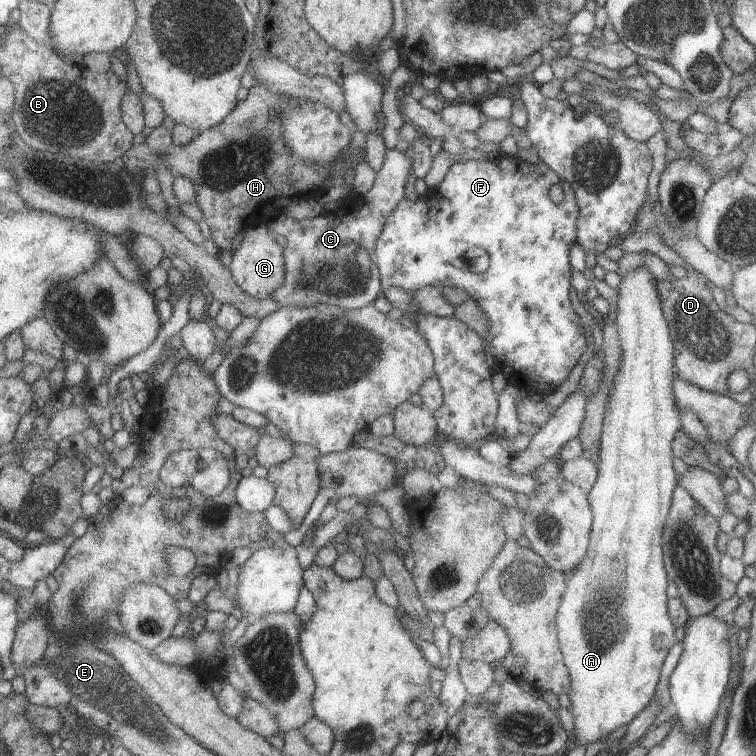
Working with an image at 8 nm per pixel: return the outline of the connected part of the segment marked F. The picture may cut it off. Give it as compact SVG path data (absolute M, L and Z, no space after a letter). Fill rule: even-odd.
M503 155L501 158L492 160L481 159L467 160L464 163L457 162L449 170L449 174L439 186L429 188L416 200L403 199L403 202L397 206L397 210L393 212L393 216L389 216L388 226L385 227L385 232L377 240L376 248L377 262L384 290L387 290L387 288L404 288L414 293L425 288L425 286L455 286L455 288L459 287L466 290L470 298L477 300L477 306L481 308L481 314L485 316L485 320L489 324L489 330L481 338L491 346L491 354L493 354L495 364L507 382L518 387L519 390L528 391L528 394L539 392L543 396L553 393L557 390L557 386L569 376L571 368L585 359L585 344L587 344L584 329L580 325L577 313L574 311L575 301L569 284L572 267L567 259L570 246L576 242L575 222L578 216L577 210L575 195L569 184L562 182L557 174L549 170L541 161L537 162L537 164L530 164L517 156ZM553 185L561 187L564 199L560 204L555 204L550 199L549 189Z

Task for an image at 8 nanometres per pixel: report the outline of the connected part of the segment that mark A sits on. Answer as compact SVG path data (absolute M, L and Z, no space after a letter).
M635 268L635 270L629 270L629 272L625 272L623 276L620 276L620 282L616 287L616 292L618 293L618 299L616 300L617 310L616 310L616 326L617 326L617 334L618 334L618 344L620 347L620 358L621 364L618 364L618 371L615 374L614 379L612 380L612 388L609 391L607 402L605 403L605 412L602 416L602 427L601 427L601 434L599 440L599 464L597 464L597 478L595 484L588 490L586 493L587 502L589 502L589 508L591 508L592 512L592 525L590 528L590 540L588 542L587 550L585 552L585 556L583 556L583 560L573 568L573 570L569 570L569 573L566 575L566 584L565 590L560 598L559 608L557 608L557 612L555 615L556 620L556 630L557 630L557 640L559 650L561 651L563 662L567 667L569 672L569 680L570 680L570 687L569 687L569 694L568 698L571 702L571 708L568 708L568 712L571 713L573 716L573 736L575 742L579 745L587 746L589 743L595 742L597 740L602 741L607 734L611 731L615 730L618 726L625 726L634 716L637 716L637 713L640 710L643 710L649 701L652 699L654 690L656 688L656 684L659 681L659 674L661 670L661 666L663 664L664 658L667 656L669 649L675 644L675 634L673 631L676 629L667 614L667 599L668 597L665 595L665 587L667 586L667 575L663 566L663 559L662 559L662 552L661 552L661 540L663 532L663 526L665 524L665 516L667 516L667 512L669 512L669 504L671 504L671 496L673 489L675 486L675 471L671 467L671 442L673 442L673 438L675 438L675 432L680 429L680 420L679 420L679 412L677 412L677 406L675 406L675 400L673 400L673 392L671 392L671 382L673 382L673 378L675 378L675 371L674 364L673 364L673 344L671 344L671 339L669 338L667 323L665 322L665 317L663 316L663 310L661 310L661 300L659 300L659 296L657 296L657 290L655 290L655 282L656 278L647 270L647 268Z

